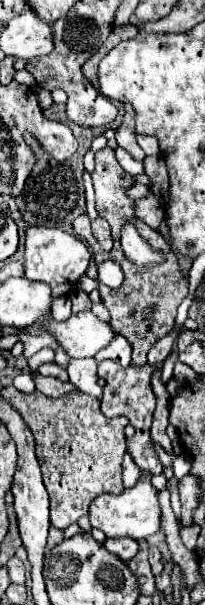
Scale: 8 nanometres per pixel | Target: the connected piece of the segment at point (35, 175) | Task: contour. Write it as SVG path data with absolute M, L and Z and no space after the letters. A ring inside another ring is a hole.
M53 104L51 108L43 110L43 116L49 118L49 120L57 120L57 122L63 122L67 124L71 130L73 130L73 136L79 138L79 150L69 158L65 160L67 166L71 168L43 168L43 154L35 154L37 156L37 162L25 182L25 190L17 196L17 206L21 210L21 216L27 224L39 224L39 226L49 226L49 228L59 228L59 230L65 230L65 232L73 232L71 228L71 222L79 216L79 214L85 214L85 190L83 190L83 154L89 150L91 146L91 140L99 134L103 134L105 130L112 128L118 128L122 119L115 119L114 123L103 128L83 128L83 126L77 126L73 124L67 116L65 116L65 104Z

